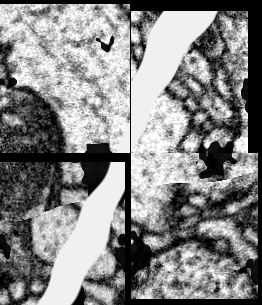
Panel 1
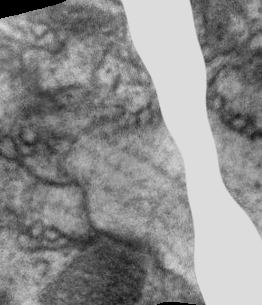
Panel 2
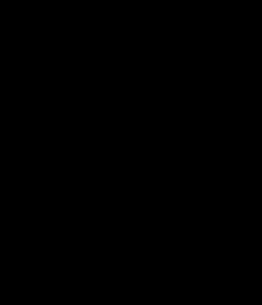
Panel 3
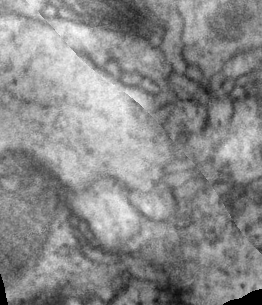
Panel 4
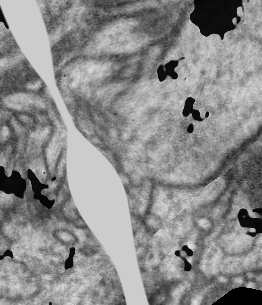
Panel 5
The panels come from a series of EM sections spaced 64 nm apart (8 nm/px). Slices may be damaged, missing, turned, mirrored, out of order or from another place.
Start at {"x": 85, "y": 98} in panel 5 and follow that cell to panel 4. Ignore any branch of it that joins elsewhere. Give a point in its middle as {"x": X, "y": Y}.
{"x": 132, "y": 56}

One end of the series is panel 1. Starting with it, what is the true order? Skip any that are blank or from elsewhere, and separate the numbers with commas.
1, 4, 2, 5

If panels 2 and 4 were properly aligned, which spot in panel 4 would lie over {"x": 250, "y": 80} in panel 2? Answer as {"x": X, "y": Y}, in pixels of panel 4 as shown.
{"x": 144, "y": 45}

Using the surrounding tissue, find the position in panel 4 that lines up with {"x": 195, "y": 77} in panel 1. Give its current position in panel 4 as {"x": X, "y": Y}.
{"x": 141, "y": 61}

